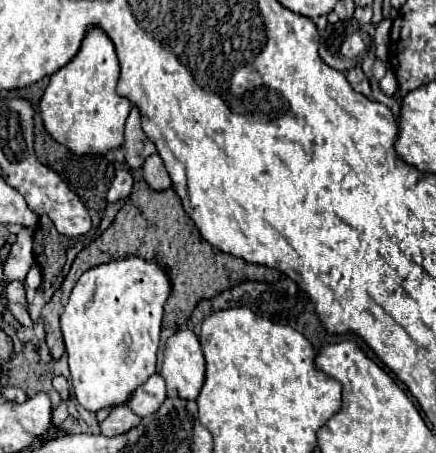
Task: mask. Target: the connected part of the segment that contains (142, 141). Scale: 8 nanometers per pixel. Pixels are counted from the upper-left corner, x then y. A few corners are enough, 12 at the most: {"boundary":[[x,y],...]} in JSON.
{"boundary":[[137,107],[125,125],[125,159],[131,171],[143,167],[155,145],[145,137]]}

